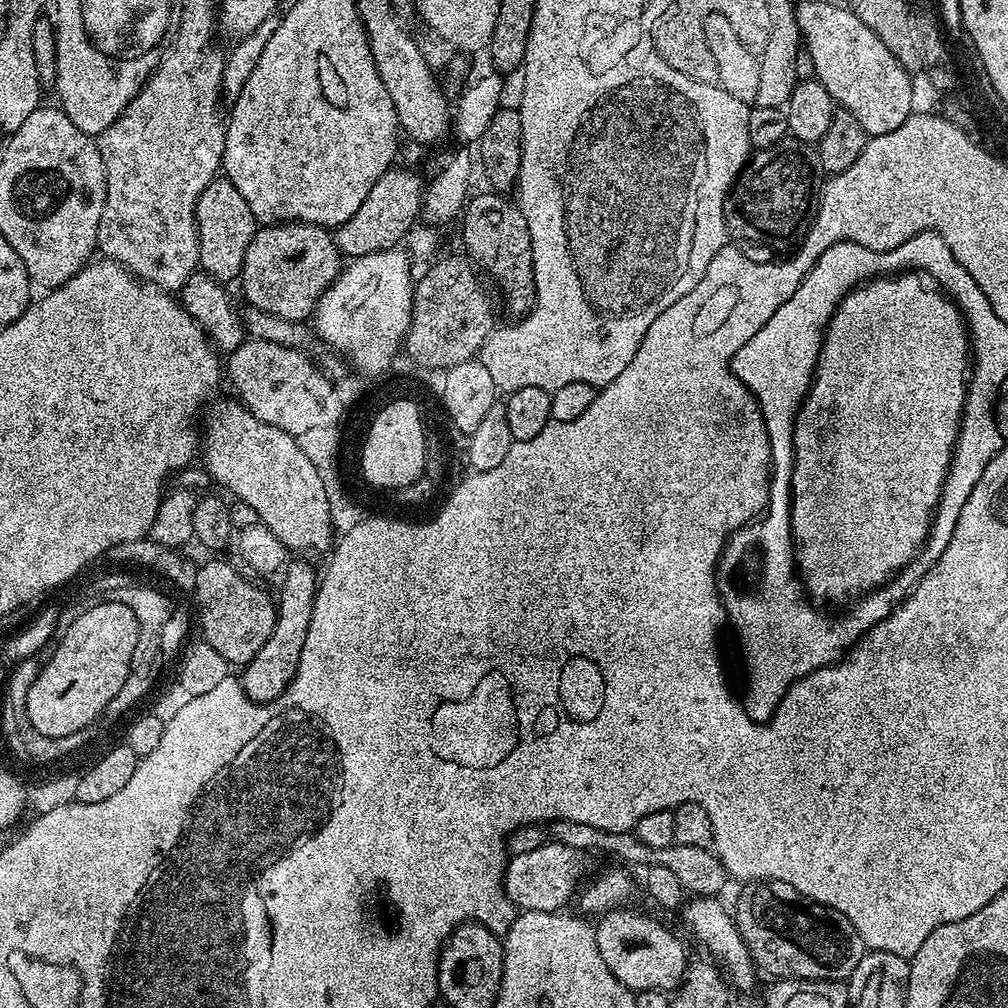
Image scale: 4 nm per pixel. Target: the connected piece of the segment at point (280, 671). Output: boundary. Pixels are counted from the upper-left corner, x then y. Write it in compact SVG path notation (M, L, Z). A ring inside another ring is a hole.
M293 559L283 569L284 589L281 590L280 596L278 592L278 611L274 630L262 646L262 650L258 650L258 654L254 654L251 662L243 665L242 668L244 693L258 704L267 704L268 701L283 694L286 686L294 678L298 670L298 662L302 658L302 646L306 642L306 630L310 630L312 607L318 587L318 572L315 572L304 560L307 559Z

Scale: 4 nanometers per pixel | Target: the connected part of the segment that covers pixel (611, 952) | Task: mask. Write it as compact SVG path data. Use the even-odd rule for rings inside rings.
M628 906L609 908L594 924L598 950L602 950L602 959L610 966L610 974L635 993L646 988L679 988L690 963L683 942L662 921L636 908L624 907Z

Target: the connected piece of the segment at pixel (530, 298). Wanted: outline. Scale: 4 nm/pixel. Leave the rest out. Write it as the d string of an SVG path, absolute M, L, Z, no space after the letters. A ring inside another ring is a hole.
M492 190L485 191L481 196L473 195L463 210L463 251L467 259L471 260L493 285L496 283L500 287L505 306L513 312L513 317L520 318L532 311L536 299L530 230L526 226L526 218L519 203L512 201L511 204L507 195L497 194Z

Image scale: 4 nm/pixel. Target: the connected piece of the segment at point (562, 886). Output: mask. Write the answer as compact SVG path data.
M547 842L538 846L538 850L513 855L509 859L504 866L504 889L517 909L526 912L559 912L571 900L573 903L578 889L585 883L589 875L588 858L589 853L582 849Z

